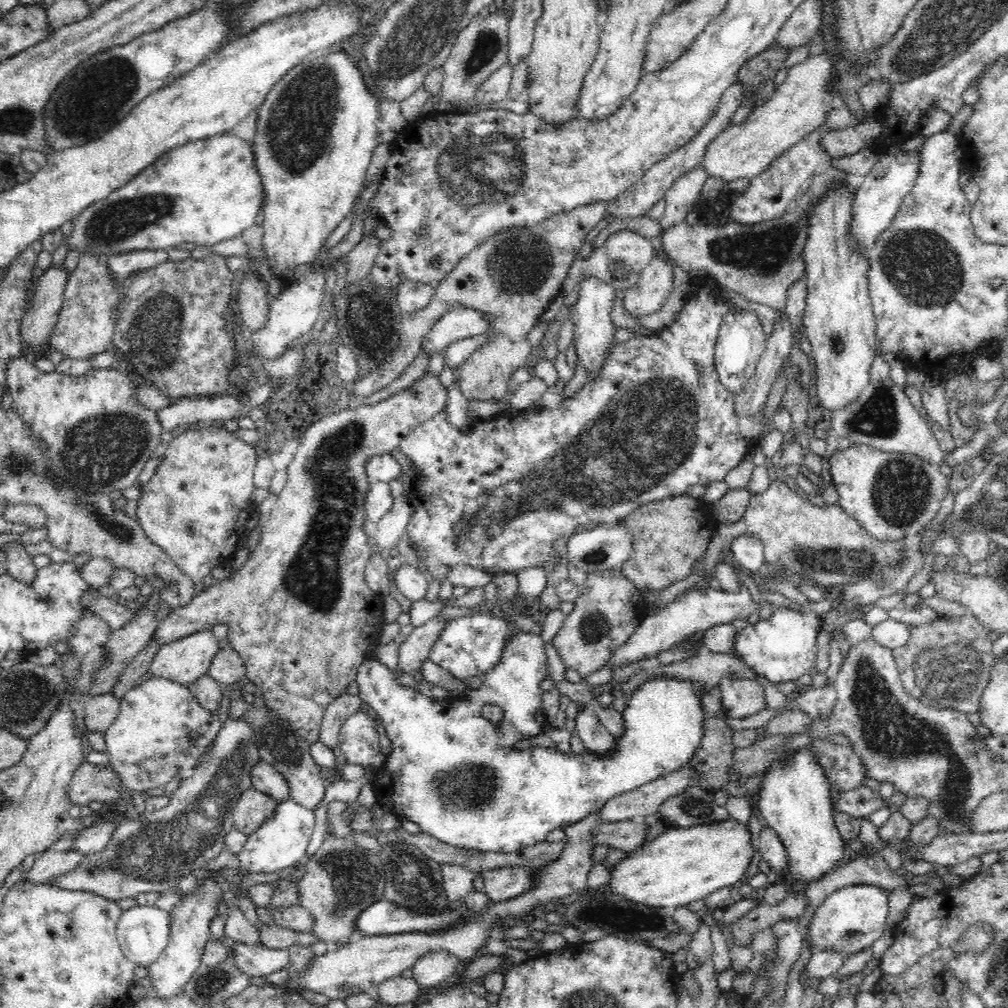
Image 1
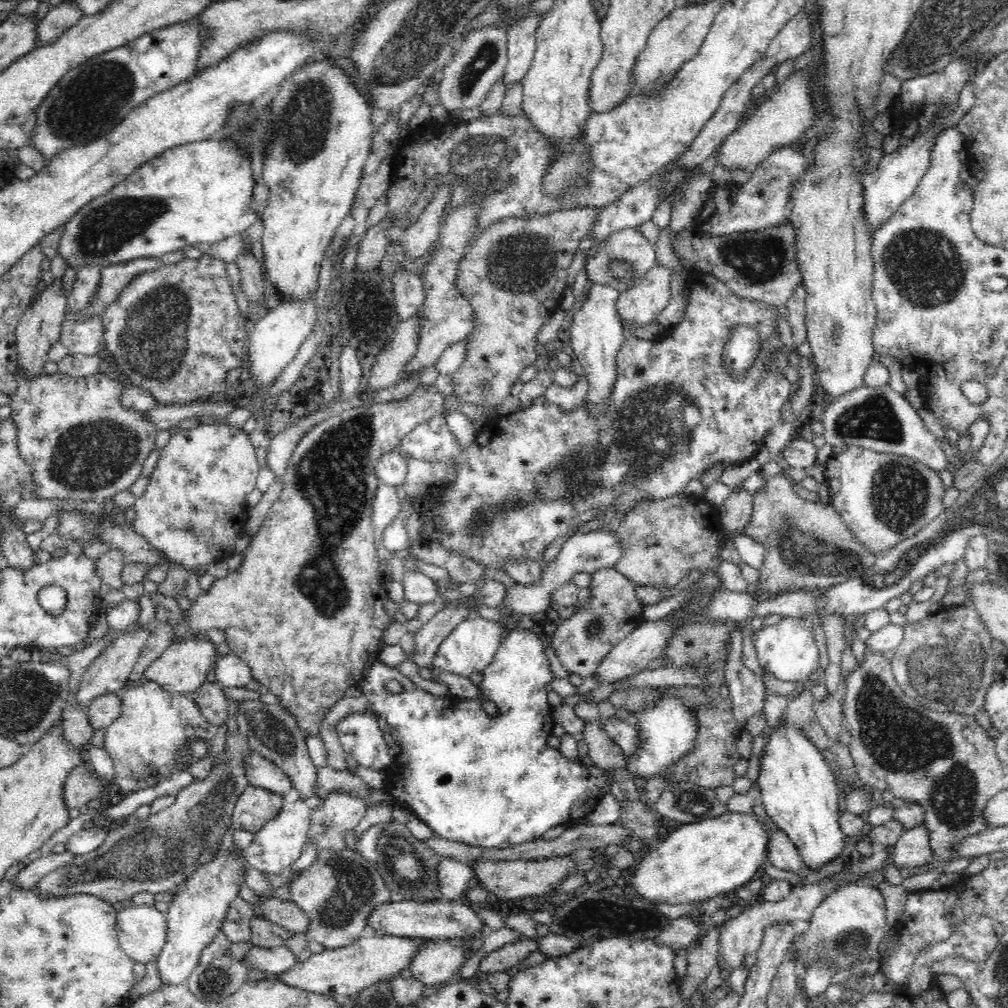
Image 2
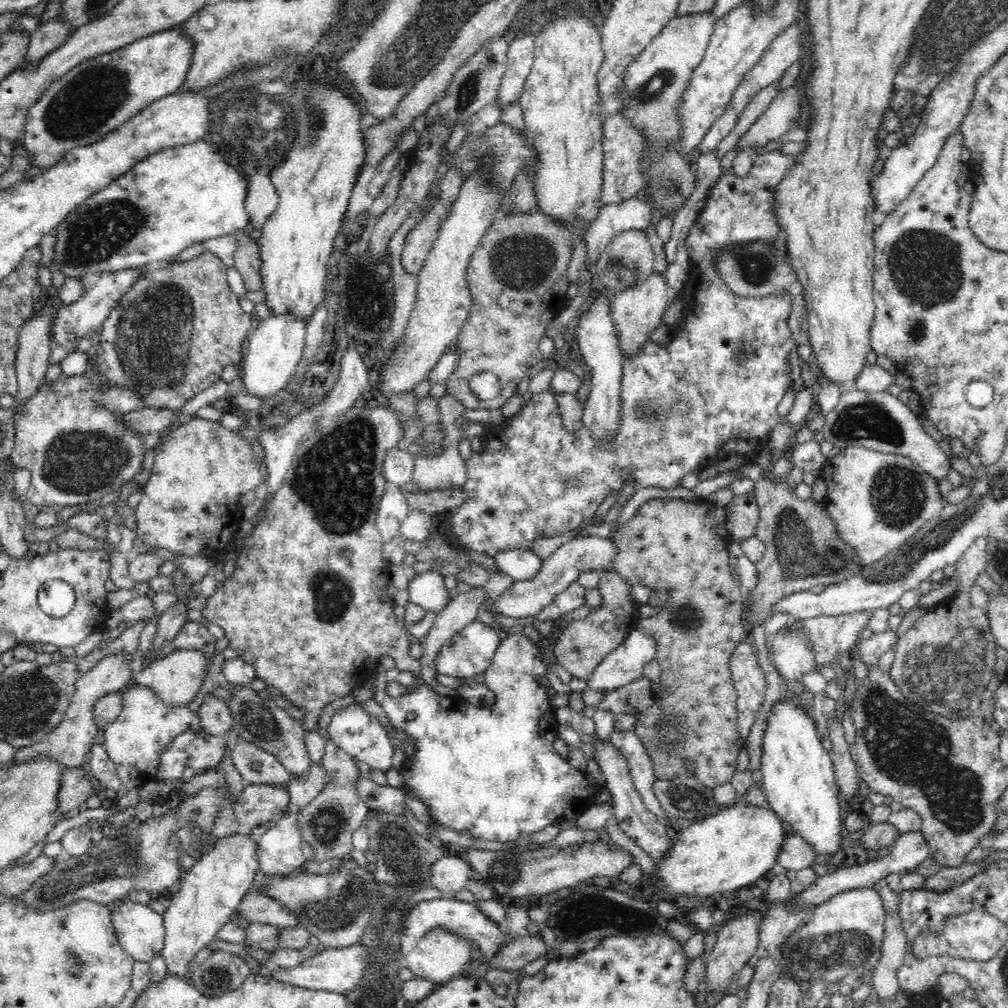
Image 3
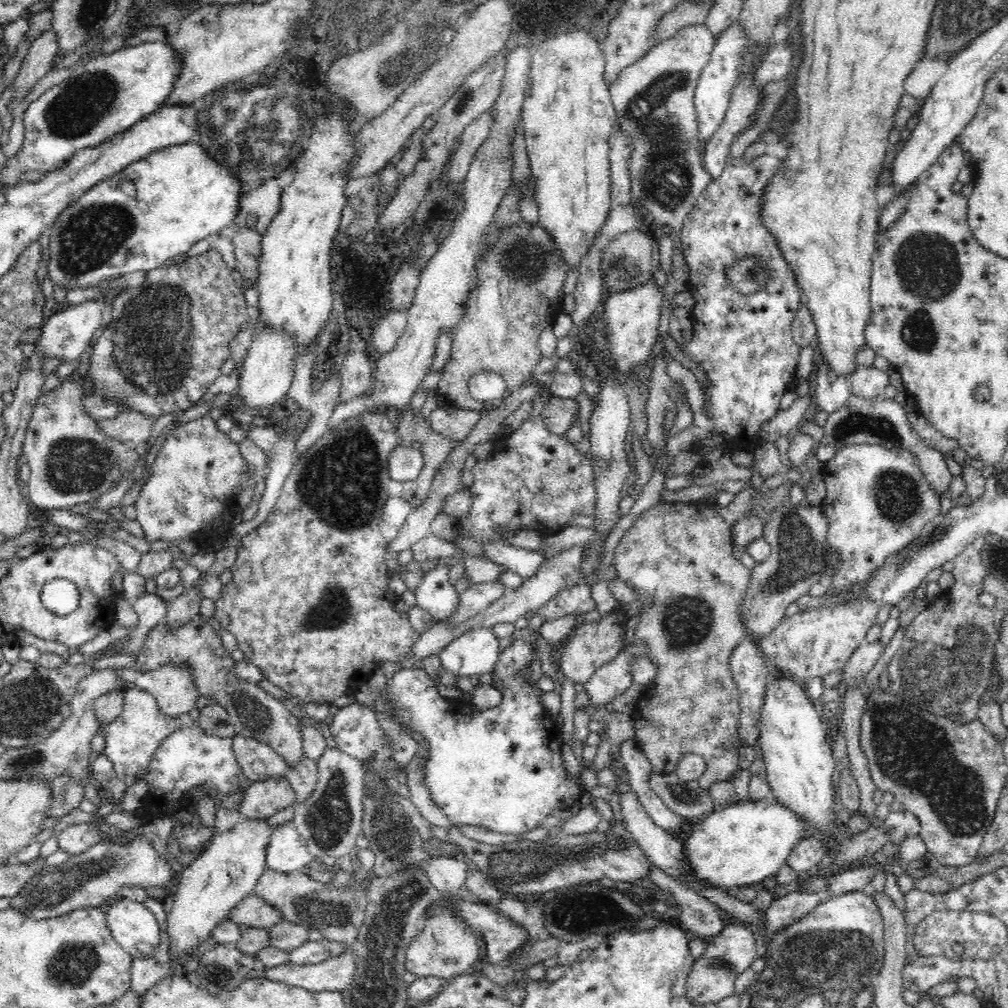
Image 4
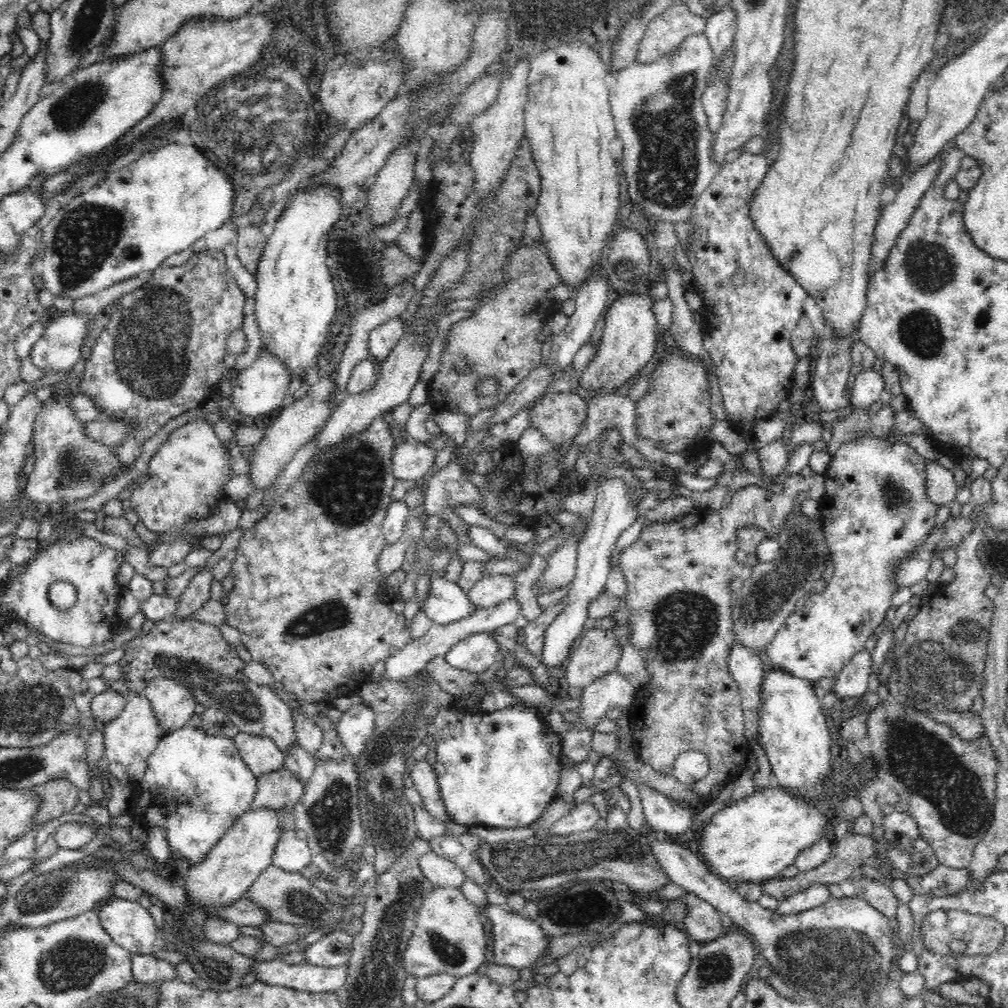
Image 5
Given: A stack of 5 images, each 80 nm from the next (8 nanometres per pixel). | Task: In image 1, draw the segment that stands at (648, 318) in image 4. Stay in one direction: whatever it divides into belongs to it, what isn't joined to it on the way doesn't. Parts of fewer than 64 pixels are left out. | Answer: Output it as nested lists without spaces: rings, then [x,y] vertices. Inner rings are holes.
[[[654,252],[637,284],[624,290],[624,308],[637,319],[660,310],[674,290],[673,274],[672,263],[662,253]]]

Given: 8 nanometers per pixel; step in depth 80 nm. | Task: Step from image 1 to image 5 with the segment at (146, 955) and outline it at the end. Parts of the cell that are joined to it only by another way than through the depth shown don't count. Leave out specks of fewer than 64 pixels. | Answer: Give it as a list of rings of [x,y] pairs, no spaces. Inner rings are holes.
[[[114,898],[102,906],[98,917],[112,940],[131,953],[152,955],[158,949],[154,918],[138,901]]]

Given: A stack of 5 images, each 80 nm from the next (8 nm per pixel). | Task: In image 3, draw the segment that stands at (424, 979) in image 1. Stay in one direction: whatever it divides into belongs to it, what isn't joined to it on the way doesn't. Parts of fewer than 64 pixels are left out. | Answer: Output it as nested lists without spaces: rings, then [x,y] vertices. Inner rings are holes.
[[[434,928],[417,942],[415,948],[405,954],[404,963],[416,977],[432,980],[441,985],[452,978],[464,974],[464,966],[470,962],[472,946],[470,941],[452,934],[443,928]]]

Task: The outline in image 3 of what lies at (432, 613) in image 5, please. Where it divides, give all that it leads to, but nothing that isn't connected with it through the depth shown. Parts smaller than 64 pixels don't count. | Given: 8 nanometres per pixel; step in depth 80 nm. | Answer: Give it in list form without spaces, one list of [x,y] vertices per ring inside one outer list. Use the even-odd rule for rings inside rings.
[[[428,571],[410,579],[409,602],[435,614],[440,614],[446,608],[446,604],[450,604],[451,592],[446,589],[440,572]]]

